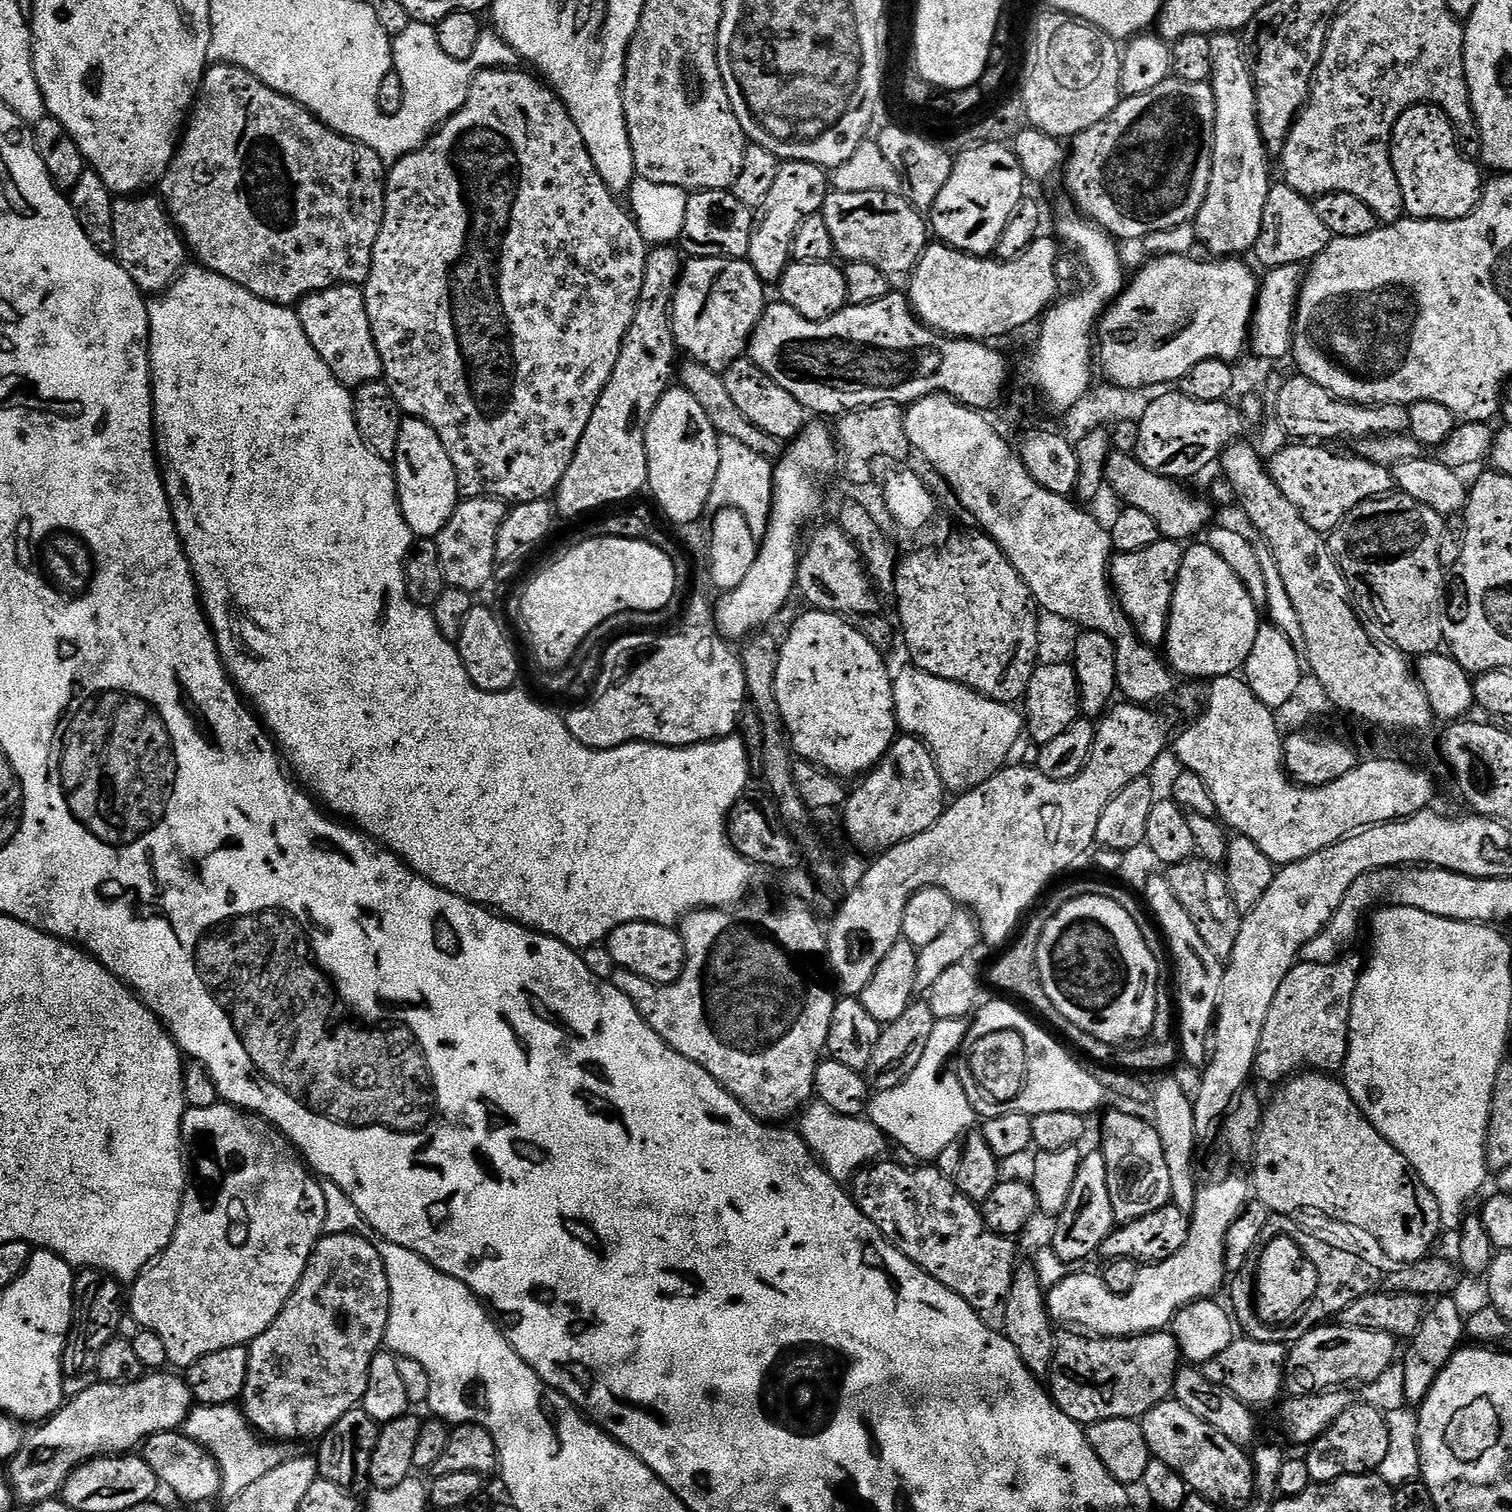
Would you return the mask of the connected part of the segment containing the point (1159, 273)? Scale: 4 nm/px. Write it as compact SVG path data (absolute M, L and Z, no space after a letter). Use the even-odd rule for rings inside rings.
M1157 256L1127 281L1126 287L1109 304L1094 333L1098 345L1098 368L1104 371L1104 380L1119 388L1140 388L1152 383L1174 382L1186 374L1186 370L1206 362L1206 358L1218 358L1236 362L1250 340L1252 314L1256 310L1258 276L1255 276L1240 258L1220 258L1216 264L1199 264L1188 256Z

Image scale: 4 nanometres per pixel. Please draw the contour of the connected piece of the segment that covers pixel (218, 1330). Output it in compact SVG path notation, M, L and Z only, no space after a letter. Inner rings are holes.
M219 1103L214 1106L188 1108L182 1118L182 1134L186 1149L186 1183L184 1197L178 1214L178 1226L174 1230L174 1238L166 1251L160 1253L140 1277L131 1281L130 1316L140 1323L139 1327L150 1334L158 1334L162 1346L166 1346L166 1358L169 1365L176 1370L187 1370L191 1364L198 1362L206 1354L214 1354L214 1350L226 1350L226 1346L247 1346L263 1334L278 1318L282 1306L294 1294L302 1274L306 1270L306 1262L310 1262L310 1254L316 1249L320 1237L325 1235L326 1198L322 1194L322 1183L315 1175L310 1174L305 1161L301 1159L291 1142L280 1133L275 1124L268 1123L255 1112L246 1112L243 1108L235 1108L232 1104Z

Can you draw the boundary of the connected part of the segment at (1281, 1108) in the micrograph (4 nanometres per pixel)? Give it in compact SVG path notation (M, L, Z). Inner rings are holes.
M1308 1070L1291 1077L1277 1092L1280 1093L1273 1098L1272 1105L1269 1103L1263 1109L1263 1125L1254 1151L1254 1192L1269 1213L1300 1212L1303 1208L1321 1212L1373 1236L1381 1250L1400 1266L1415 1264L1429 1255L1436 1235L1442 1232L1438 1202L1434 1202L1434 1194L1426 1190L1410 1162L1374 1130L1343 1083L1335 1075Z

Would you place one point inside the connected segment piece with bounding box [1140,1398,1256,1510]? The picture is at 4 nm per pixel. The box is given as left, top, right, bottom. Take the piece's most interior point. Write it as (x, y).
(1219, 1471)

